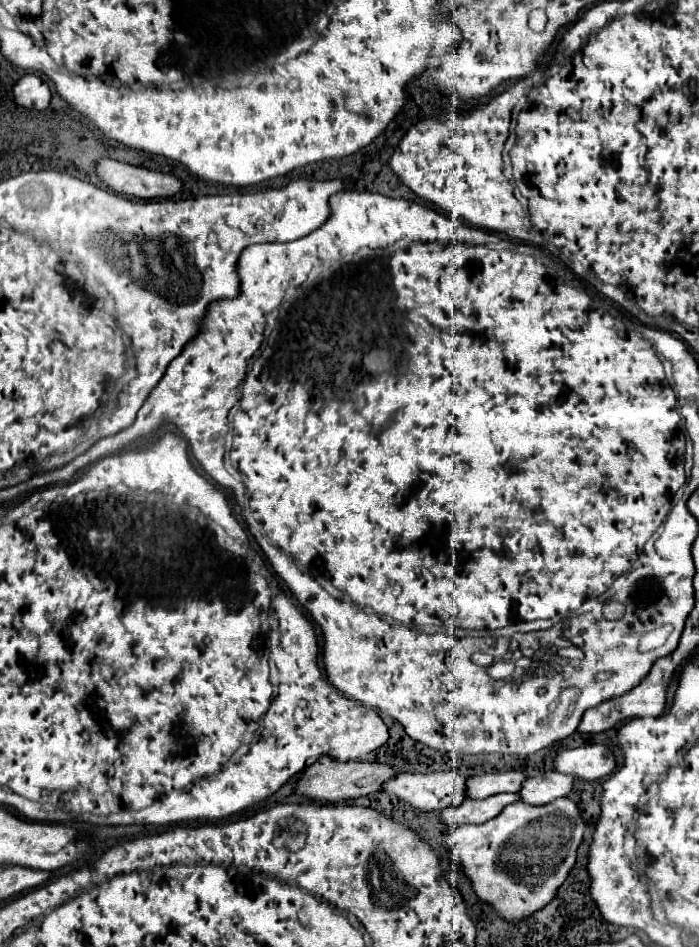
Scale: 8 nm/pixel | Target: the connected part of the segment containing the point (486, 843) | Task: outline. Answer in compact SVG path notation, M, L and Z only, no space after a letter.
M566 797L556 799L548 805L528 805L516 801L504 807L504 811L496 819L490 819L484 825L456 827L448 831L448 839L452 843L450 849L458 857L478 901L482 905L488 905L498 917L506 919L508 923L524 921L554 901L556 891L566 881L570 869L576 863L576 849L582 843L582 835L584 821L580 817L580 809L574 801Z

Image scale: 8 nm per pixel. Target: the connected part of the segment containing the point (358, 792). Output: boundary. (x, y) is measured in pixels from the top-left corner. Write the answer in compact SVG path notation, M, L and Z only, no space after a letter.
M320 757L316 763L312 763L310 767L304 769L302 777L294 783L294 791L312 801L340 803L346 799L356 799L356 797L362 797L368 793L376 793L380 789L380 783L392 779L394 775L396 775L394 769L390 765L382 765L382 763L358 763L358 761L340 763L330 757Z

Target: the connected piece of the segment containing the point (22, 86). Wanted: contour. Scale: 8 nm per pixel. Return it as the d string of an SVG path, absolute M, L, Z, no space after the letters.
M34 73L24 75L12 89L14 101L26 109L44 111L50 105L50 89L48 85Z

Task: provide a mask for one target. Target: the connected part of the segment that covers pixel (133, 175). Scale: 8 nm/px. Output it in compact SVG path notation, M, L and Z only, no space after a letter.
M100 159L96 163L96 175L116 193L138 199L172 197L182 189L182 183L174 175L148 171L144 167L134 167L114 159Z

